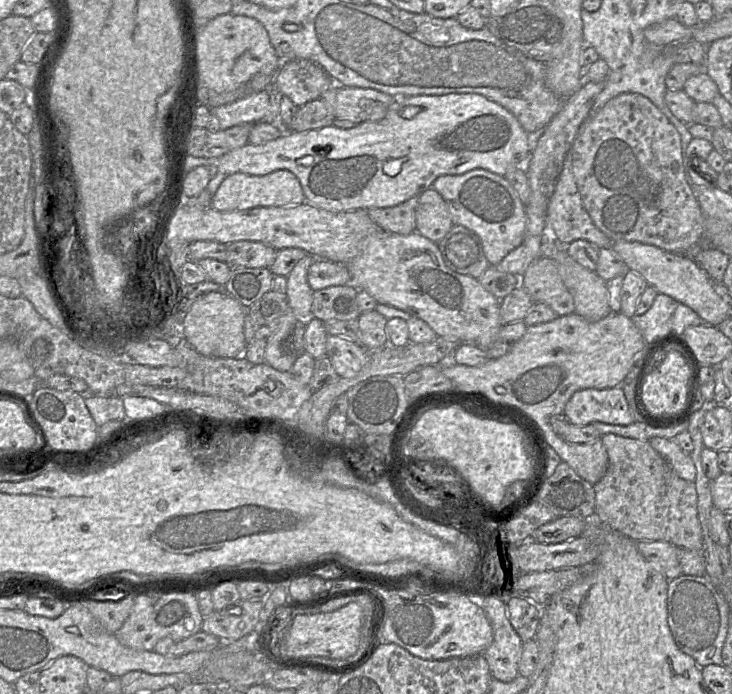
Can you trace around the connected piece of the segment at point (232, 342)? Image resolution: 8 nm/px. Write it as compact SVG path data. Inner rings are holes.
M209 292L199 296L184 318L185 340L207 357L245 359L243 306L230 294Z

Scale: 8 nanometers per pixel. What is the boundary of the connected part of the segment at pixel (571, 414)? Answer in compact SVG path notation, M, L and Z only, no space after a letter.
M621 386L576 391L566 403L563 414L577 426L592 422L625 426L635 422L635 414L631 412Z

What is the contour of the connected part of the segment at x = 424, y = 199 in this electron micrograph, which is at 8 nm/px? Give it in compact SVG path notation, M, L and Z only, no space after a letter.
M432 187L418 196L415 223L415 231L434 243L440 241L453 225L444 199Z

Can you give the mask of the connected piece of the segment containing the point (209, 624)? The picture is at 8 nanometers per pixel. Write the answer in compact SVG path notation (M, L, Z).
M263 600L242 601L221 611L213 611L203 619L201 631L223 641L236 641L251 633L259 619Z

